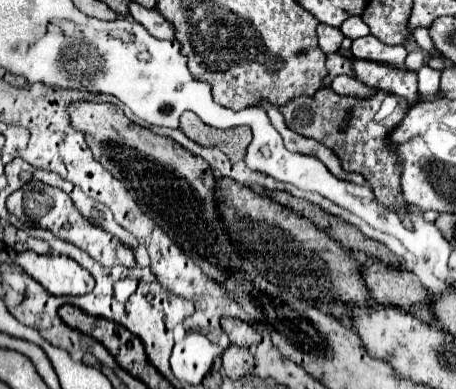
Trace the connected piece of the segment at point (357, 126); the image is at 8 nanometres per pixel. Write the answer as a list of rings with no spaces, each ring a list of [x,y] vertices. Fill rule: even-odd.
[[[319,89],[313,97],[295,97],[287,105],[281,105],[279,111],[285,117],[285,123],[291,127],[291,131],[311,137],[319,143],[329,145],[333,153],[337,153],[341,167],[345,171],[361,173],[369,185],[373,187],[373,193],[381,205],[393,211],[405,211],[407,203],[401,195],[401,185],[399,185],[399,169],[397,169],[397,159],[395,155],[387,149],[387,133],[403,119],[409,103],[401,97],[397,97],[395,105],[387,113],[387,117],[379,117],[379,109],[385,101],[387,93],[377,91],[373,99],[355,99],[355,97],[343,97],[337,95],[331,89]],[[325,113],[325,117],[323,117]]]

